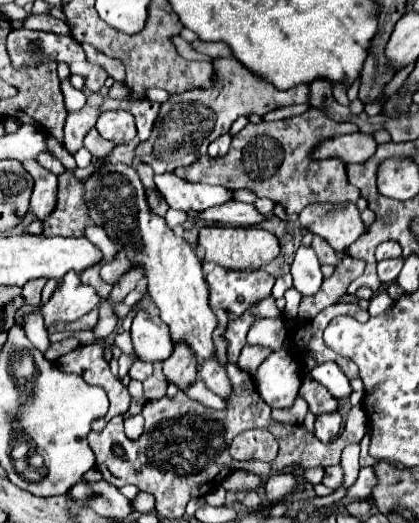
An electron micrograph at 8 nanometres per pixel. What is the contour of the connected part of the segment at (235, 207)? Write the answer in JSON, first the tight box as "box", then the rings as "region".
{"box":[182,201,264,231],"region":[[[228,201],[224,205],[214,205],[210,209],[198,213],[196,217],[184,221],[182,229],[190,231],[190,229],[194,229],[194,225],[198,221],[222,223],[222,225],[230,225],[230,227],[252,227],[252,225],[260,223],[262,219],[264,219],[264,215],[260,215],[254,205],[238,203],[238,201]]]}

